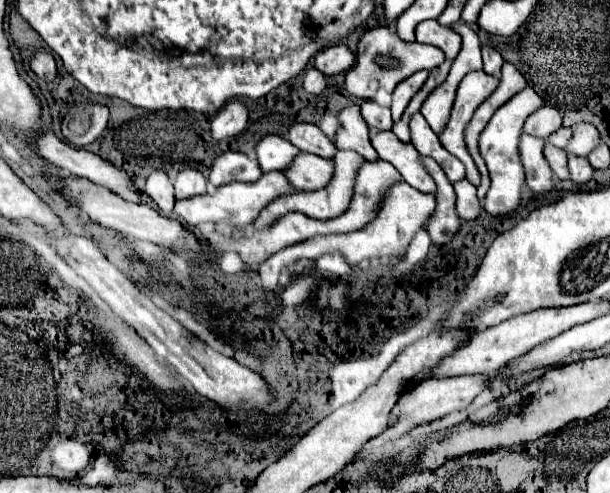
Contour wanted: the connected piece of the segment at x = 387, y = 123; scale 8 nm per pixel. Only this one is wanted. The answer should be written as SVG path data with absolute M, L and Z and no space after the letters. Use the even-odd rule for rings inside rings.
M365 101L361 105L361 113L367 121L367 125L371 129L377 129L377 131L391 131L393 127L393 121L391 121L391 111L387 107L381 107L377 105L375 101Z

